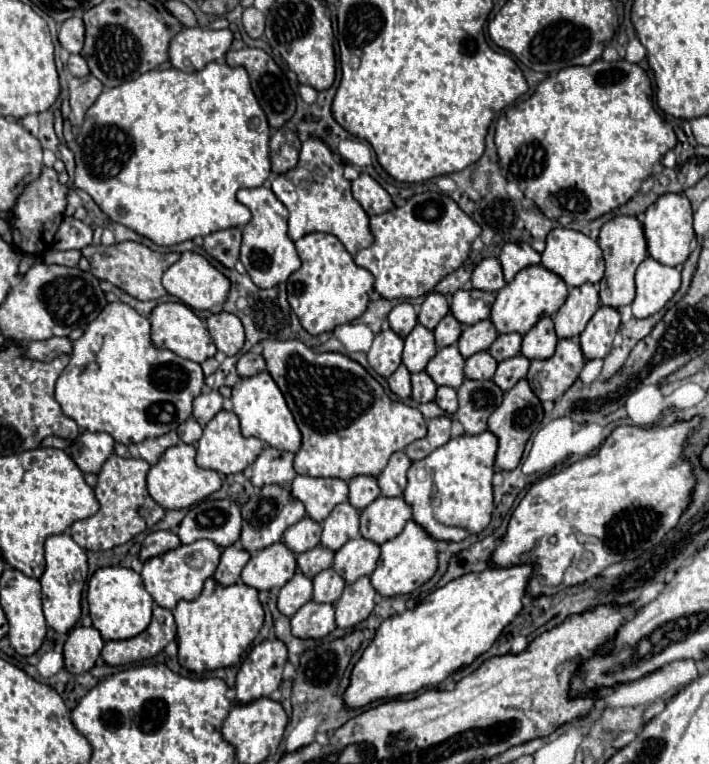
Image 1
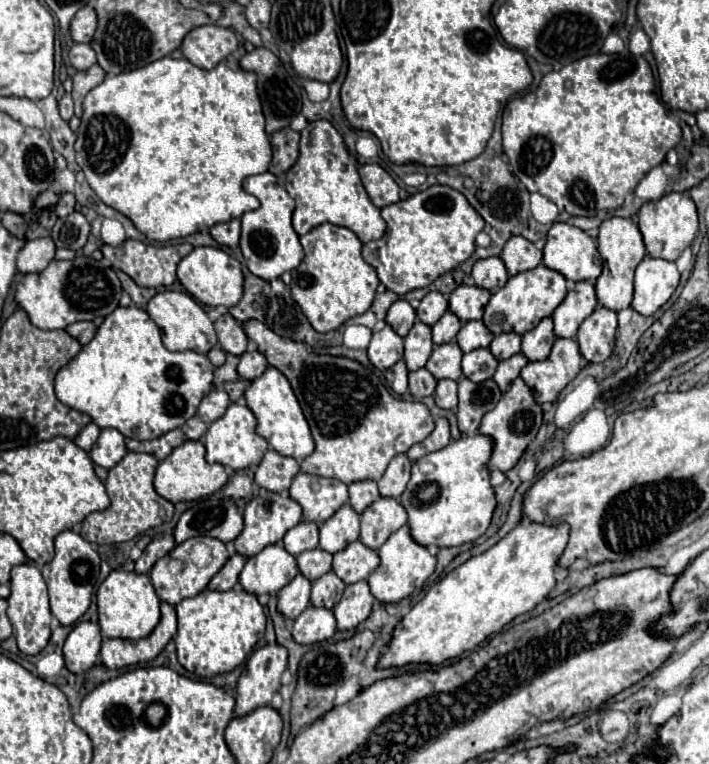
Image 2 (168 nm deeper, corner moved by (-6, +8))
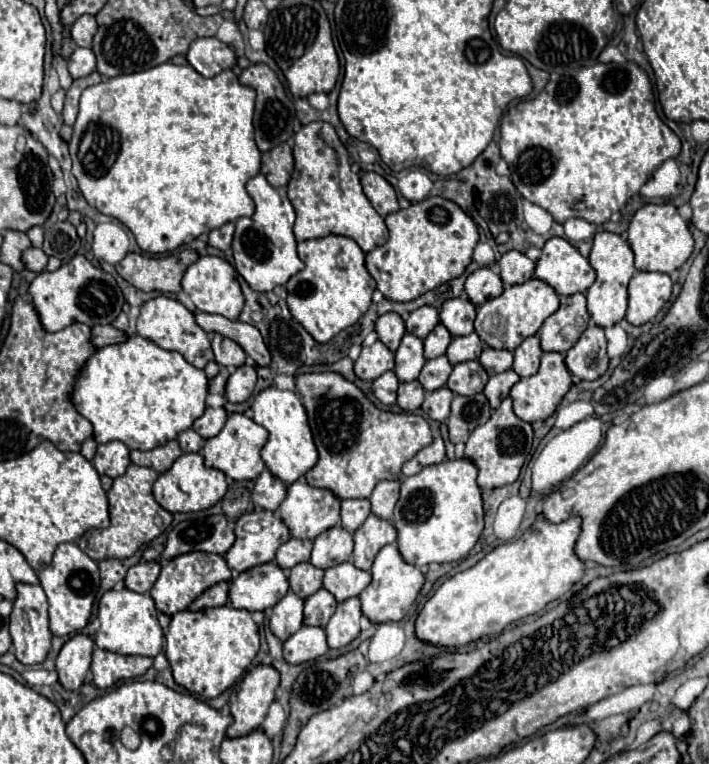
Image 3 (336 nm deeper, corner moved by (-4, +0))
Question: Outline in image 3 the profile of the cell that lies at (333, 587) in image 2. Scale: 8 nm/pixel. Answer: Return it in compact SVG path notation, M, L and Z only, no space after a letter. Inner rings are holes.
M325 588L317 590L313 596L305 600L305 610L303 610L303 624L305 626L321 626L325 628L329 618L333 616L337 608L337 600L333 598L331 592Z

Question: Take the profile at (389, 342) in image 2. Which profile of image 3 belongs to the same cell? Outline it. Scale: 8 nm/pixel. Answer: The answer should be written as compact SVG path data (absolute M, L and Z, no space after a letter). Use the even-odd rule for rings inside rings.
M375 342L373 346L365 346L361 348L359 358L355 360L355 376L361 380L375 380L379 378L383 372L389 372L395 366L395 356L393 352L383 344L383 342Z

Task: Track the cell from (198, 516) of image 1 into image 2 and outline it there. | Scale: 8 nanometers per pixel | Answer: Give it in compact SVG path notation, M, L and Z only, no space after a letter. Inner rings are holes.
M201 498L185 510L175 526L177 544L193 536L213 536L221 542L235 540L243 530L243 516L231 498Z

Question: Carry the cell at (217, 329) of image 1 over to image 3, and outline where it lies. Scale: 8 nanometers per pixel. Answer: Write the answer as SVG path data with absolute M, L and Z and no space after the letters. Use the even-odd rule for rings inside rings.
M215 334L211 346L213 346L215 362L217 362L219 366L225 366L225 368L239 368L239 366L245 364L247 354L245 354L243 348L241 348L239 344L235 344L233 340L223 338L221 334Z

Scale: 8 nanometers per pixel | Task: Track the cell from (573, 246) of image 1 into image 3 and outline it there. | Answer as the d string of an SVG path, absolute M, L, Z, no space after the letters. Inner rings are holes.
M549 238L537 260L535 278L547 282L559 296L571 296L595 282L595 270L565 238Z

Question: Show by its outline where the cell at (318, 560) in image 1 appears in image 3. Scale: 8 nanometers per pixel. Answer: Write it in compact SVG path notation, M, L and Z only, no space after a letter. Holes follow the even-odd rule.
M303 562L289 570L287 580L289 580L291 592L299 594L299 598L305 600L307 596L315 594L323 586L323 570L311 566L309 562Z

